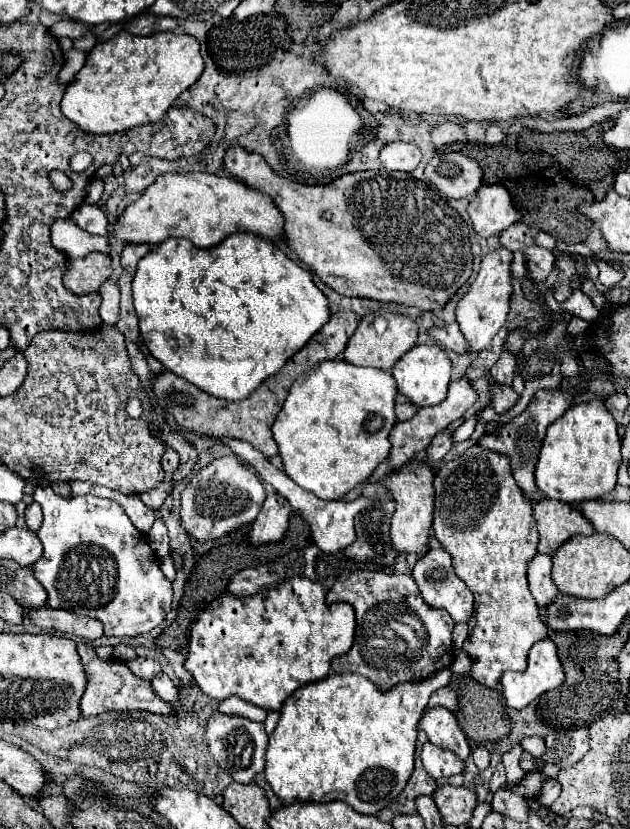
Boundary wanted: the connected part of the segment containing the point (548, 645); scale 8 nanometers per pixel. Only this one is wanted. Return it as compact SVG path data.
M552 639L538 641L528 655L528 669L524 673L506 671L502 675L504 699L512 709L528 707L538 695L556 689L564 683L562 663Z

